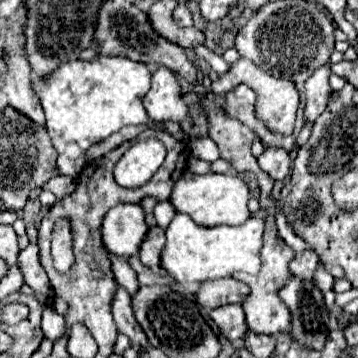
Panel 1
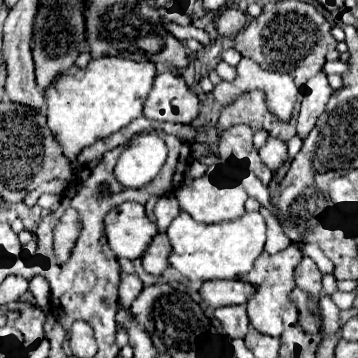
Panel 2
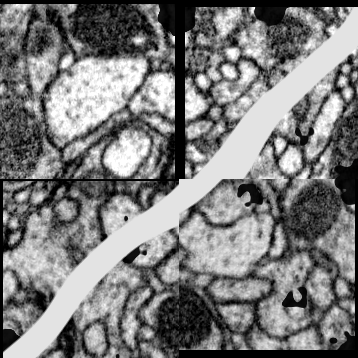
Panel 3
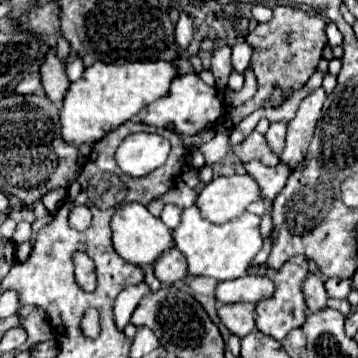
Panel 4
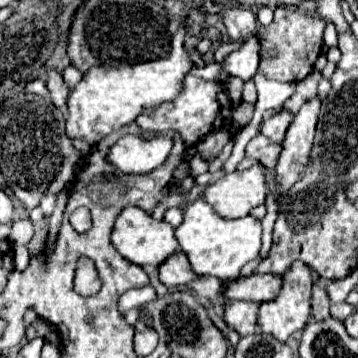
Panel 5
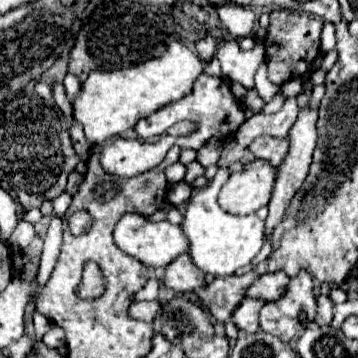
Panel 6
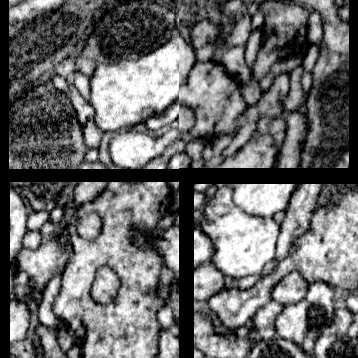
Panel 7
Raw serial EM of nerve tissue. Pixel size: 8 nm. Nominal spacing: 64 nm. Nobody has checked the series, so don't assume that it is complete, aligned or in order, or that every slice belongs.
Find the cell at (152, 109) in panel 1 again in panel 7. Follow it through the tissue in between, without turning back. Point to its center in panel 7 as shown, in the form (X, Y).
(215, 96)

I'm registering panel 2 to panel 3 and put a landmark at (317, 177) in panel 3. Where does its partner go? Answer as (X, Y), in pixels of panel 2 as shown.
(301, 162)

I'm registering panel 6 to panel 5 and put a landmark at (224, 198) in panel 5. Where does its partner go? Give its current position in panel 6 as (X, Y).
(224, 198)

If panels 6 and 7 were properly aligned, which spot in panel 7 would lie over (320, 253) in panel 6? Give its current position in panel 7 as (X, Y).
(334, 258)

